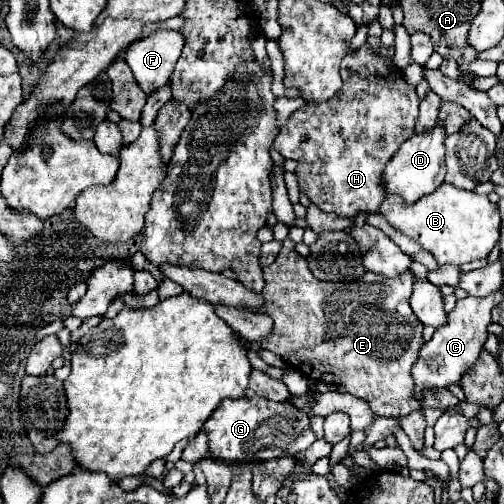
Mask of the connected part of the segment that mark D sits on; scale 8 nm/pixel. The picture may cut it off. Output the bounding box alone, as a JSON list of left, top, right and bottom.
[385,126,445,204]

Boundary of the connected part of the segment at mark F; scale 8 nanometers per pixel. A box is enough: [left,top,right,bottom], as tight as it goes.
[125,30,183,96]

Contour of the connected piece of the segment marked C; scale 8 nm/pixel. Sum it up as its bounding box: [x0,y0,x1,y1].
[413,292,503,400]

